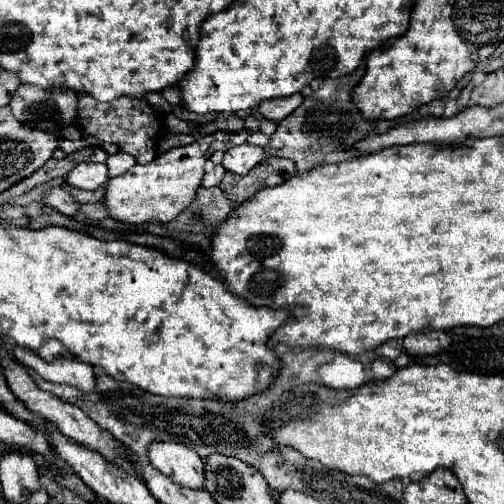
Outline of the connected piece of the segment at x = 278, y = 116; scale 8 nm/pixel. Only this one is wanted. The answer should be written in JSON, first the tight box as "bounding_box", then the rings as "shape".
{"bounding_box":[259,94,303,122],"shape":[[[293,94],[293,98],[273,98],[269,102],[261,102],[259,112],[273,122],[281,122],[285,116],[289,116],[297,106],[301,106],[303,96],[301,94]]]}

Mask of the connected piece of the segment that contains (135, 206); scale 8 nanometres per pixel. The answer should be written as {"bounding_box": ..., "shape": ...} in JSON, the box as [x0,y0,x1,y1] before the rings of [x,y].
{"bounding_box":[103,128,251,224],"shape":[[[243,128],[241,132],[213,132],[209,136],[199,136],[189,146],[167,150],[145,166],[137,164],[131,172],[109,178],[105,186],[105,198],[103,198],[103,204],[109,210],[109,216],[127,224],[175,220],[179,212],[193,202],[195,192],[201,186],[205,160],[211,158],[215,150],[229,150],[229,148],[235,148],[237,144],[245,144],[249,134],[251,132]]]}

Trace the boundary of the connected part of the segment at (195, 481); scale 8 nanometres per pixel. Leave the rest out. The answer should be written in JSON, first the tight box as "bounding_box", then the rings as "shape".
{"bounding_box":[149,442,205,490],"shape":[[[155,442],[149,446],[151,464],[179,486],[201,490],[205,484],[205,464],[195,450],[177,442]]]}

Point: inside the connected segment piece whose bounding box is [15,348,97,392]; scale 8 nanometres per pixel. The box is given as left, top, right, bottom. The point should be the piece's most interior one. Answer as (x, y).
(64, 370)

